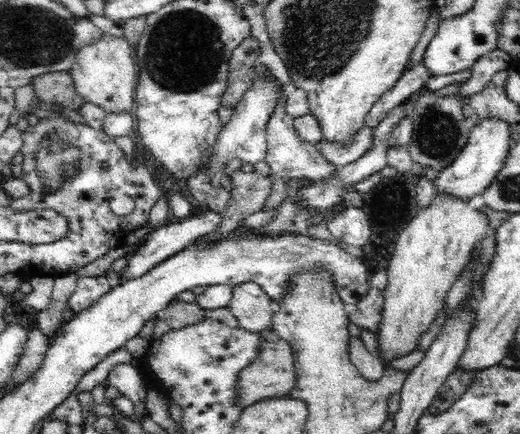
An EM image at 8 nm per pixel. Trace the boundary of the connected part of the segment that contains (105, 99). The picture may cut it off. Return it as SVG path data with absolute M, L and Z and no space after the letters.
M103 34L93 44L77 50L75 64L70 70L74 87L84 102L91 102L105 113L130 113L134 109L134 94L137 86L135 50L122 36Z

